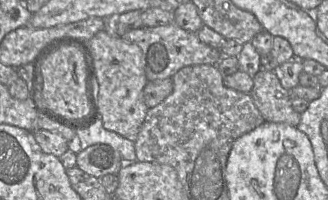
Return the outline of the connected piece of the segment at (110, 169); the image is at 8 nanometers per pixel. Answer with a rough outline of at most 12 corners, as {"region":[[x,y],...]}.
{"region":[[107,144],[91,145],[76,166],[96,178],[117,175],[124,164]]}

